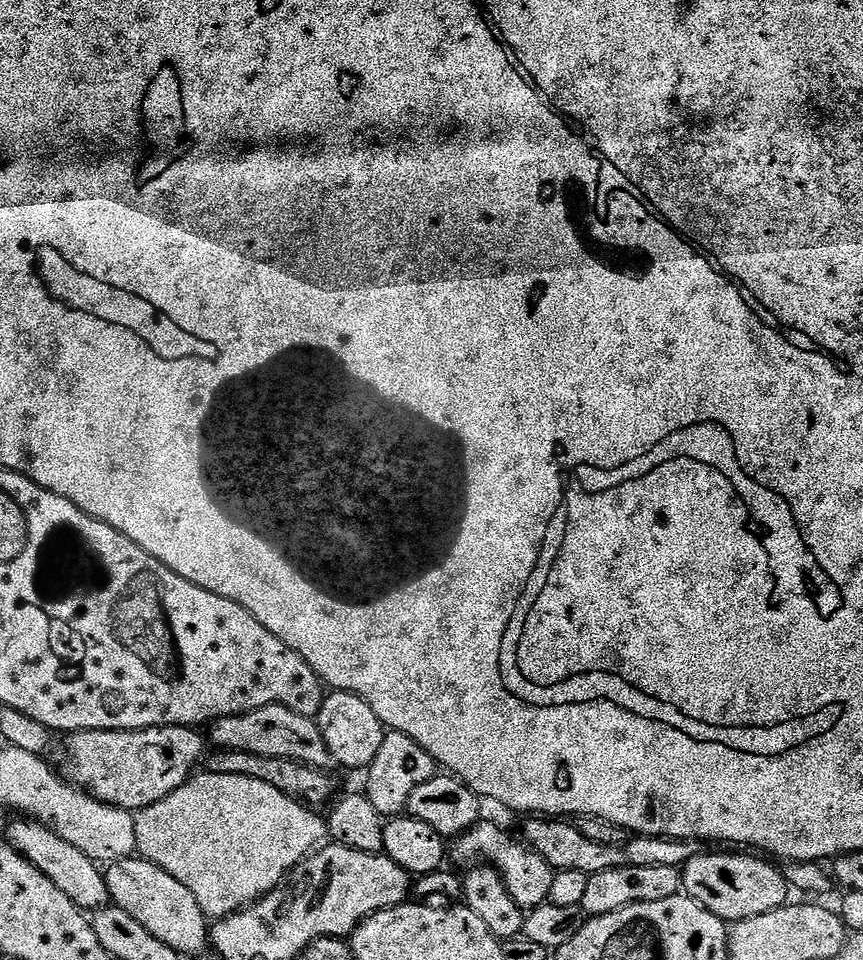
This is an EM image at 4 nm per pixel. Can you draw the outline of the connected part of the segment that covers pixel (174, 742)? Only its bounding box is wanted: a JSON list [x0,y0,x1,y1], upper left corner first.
[66,724,205,814]

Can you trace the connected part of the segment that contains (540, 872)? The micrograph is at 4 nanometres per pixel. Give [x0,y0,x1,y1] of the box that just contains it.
[450,822,554,910]

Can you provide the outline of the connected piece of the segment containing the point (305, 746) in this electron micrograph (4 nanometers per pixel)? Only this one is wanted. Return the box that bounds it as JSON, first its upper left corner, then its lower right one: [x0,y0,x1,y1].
[211,704,334,770]

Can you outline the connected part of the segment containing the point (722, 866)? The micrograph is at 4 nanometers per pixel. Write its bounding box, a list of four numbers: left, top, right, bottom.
[682,850,789,922]

